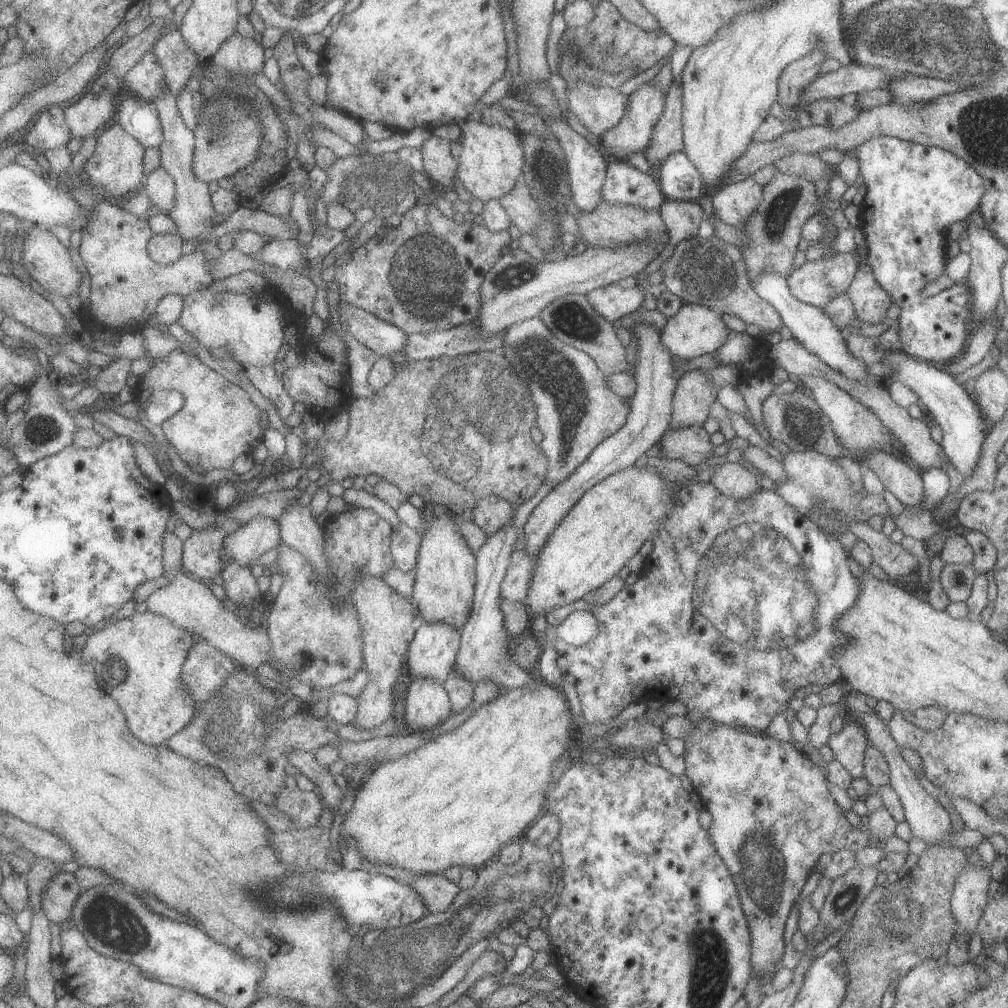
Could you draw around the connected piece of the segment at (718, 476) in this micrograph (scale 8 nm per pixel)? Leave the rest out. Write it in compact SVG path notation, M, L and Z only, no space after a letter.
M725 462L713 467L710 482L722 495L733 500L745 500L761 490L756 471L738 462Z

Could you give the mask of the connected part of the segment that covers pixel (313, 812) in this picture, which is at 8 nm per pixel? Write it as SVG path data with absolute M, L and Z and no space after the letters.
M285 788L281 794L277 806L281 812L285 812L293 822L297 824L297 829L309 829L319 824L323 816L323 802L319 794L315 792L304 792L303 790L289 790Z

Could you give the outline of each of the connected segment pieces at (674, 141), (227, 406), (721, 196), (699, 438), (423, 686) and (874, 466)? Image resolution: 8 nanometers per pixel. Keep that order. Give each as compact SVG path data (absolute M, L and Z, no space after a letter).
M671 82L664 96L664 110L657 120L651 140L645 148L645 160L650 166L649 173L654 175L658 165L673 152L683 149L681 122L681 90L679 82Z
M183 347L173 350L166 358L157 359L152 363L153 366L140 380L145 387L143 398L157 390L177 390L185 396L185 406L175 416L163 422L162 430L165 438L189 468L195 466L195 468L205 468L207 471L213 469L233 471L233 464L235 460L239 459L239 456L254 454L257 446L264 443L265 413L255 406L255 402L251 400L247 390L229 382L223 374L219 374L213 368L209 368L207 364L203 364L197 355Z
M750 177L736 184L721 184L711 195L712 208L716 218L735 229L745 226L745 220L755 212L762 198L762 187L756 184Z
M701 425L667 430L659 440L659 450L664 459L681 460L690 466L699 465L712 456L714 446Z
M412 678L406 697L405 732L429 732L452 712L442 684L429 678Z
M873 450L859 466L869 469L903 506L919 506L923 502L921 472L913 468L904 457L887 454L883 450Z

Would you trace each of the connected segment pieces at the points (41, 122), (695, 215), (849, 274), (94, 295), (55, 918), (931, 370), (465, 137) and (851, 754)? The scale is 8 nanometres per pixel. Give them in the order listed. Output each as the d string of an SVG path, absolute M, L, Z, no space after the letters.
M53 104L42 112L35 125L22 138L37 151L45 153L60 146L69 144L73 140L69 124L67 124L66 107L63 104Z
M665 198L659 209L659 217L665 226L668 240L667 247L671 250L681 240L696 237L703 212L699 203L679 201Z
M835 253L835 256L806 261L788 275L786 282L794 298L821 309L827 300L846 292L857 268L851 253Z
M101 201L93 212L93 220L82 231L82 244L79 248L82 262L90 275L90 307L84 309L85 316L95 318L101 326L122 331L141 331L147 327L153 318L163 298L169 294L179 294L183 298L197 290L213 287L210 276L209 260L203 250L196 249L194 253L184 255L177 263L169 266L157 264L149 256L148 245L154 233L149 220L135 216L127 210L108 201Z
M61 873L53 882L49 882L43 894L43 912L50 924L61 926L64 920L69 920L73 916L75 904L85 892L84 888L79 886L74 874Z
M903 350L887 352L880 362L883 366L892 367L891 372L883 379L884 382L900 382L914 392L925 415L930 418L930 421L939 425L943 433L940 446L945 456L949 458L949 463L957 472L963 474L964 478L969 478L977 464L979 450L988 431L977 404L969 398L962 385L956 384L949 373L929 362L909 356Z
M482 121L457 122L461 130L461 154L457 159L456 178L473 199L485 203L505 196L521 180L524 156L520 135L501 128L499 124L487 126Z
M848 716L843 730L839 734L833 734L827 742L833 759L837 760L852 778L863 778L863 758L867 744L863 728Z

